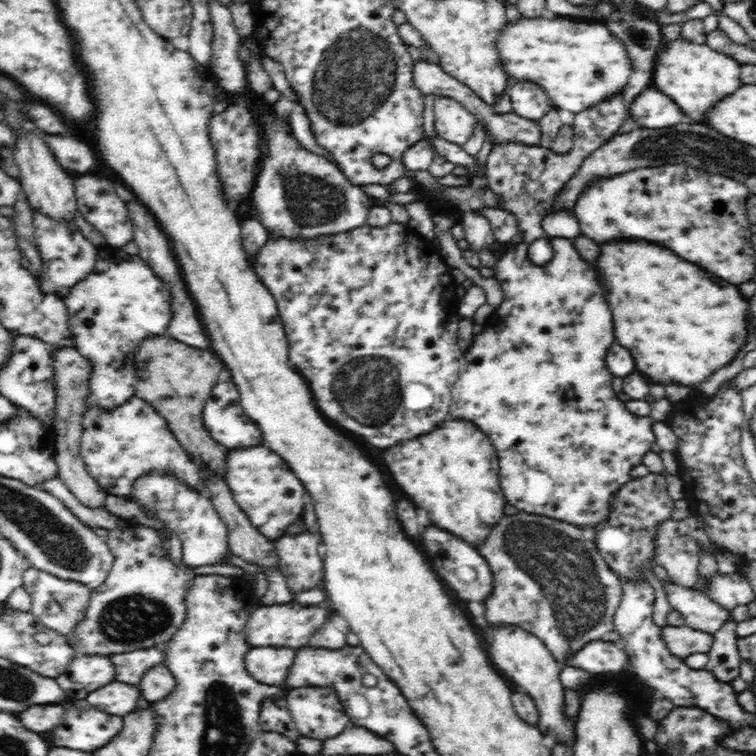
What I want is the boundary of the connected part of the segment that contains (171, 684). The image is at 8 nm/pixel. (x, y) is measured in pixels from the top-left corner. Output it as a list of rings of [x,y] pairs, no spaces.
[[[163,664],[149,668],[138,684],[142,694],[141,699],[145,699],[149,704],[162,701],[162,698],[174,692],[175,686],[176,681],[172,671]]]

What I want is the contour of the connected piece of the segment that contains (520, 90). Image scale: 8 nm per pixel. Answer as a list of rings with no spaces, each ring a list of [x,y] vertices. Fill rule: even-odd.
[[[517,82],[510,90],[512,112],[518,116],[539,121],[552,107],[546,91],[533,82]]]

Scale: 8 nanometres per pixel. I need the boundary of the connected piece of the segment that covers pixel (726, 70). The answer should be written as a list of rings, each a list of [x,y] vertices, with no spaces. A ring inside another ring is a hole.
[[[679,35],[657,52],[652,80],[660,92],[670,96],[674,102],[680,102],[680,108],[686,114],[700,120],[714,102],[743,85],[740,82],[741,65],[736,59],[712,50],[706,43],[695,43]]]

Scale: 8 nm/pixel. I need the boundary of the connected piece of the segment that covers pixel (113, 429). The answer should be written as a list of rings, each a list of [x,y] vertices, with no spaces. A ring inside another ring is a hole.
[[[137,396],[112,409],[88,409],[83,416],[80,450],[88,474],[107,495],[128,498],[132,484],[150,471],[168,473],[192,490],[205,493],[203,472],[151,404]]]

